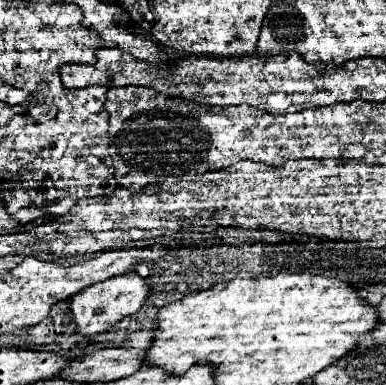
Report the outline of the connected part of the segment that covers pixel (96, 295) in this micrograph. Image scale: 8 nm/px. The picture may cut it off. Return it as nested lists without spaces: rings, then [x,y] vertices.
[[[135,270],[131,274],[121,274],[121,276],[87,286],[85,290],[81,290],[69,300],[73,318],[77,324],[77,332],[83,336],[95,336],[95,334],[107,332],[113,324],[117,324],[125,316],[135,314],[149,294],[151,294],[151,286]]]

